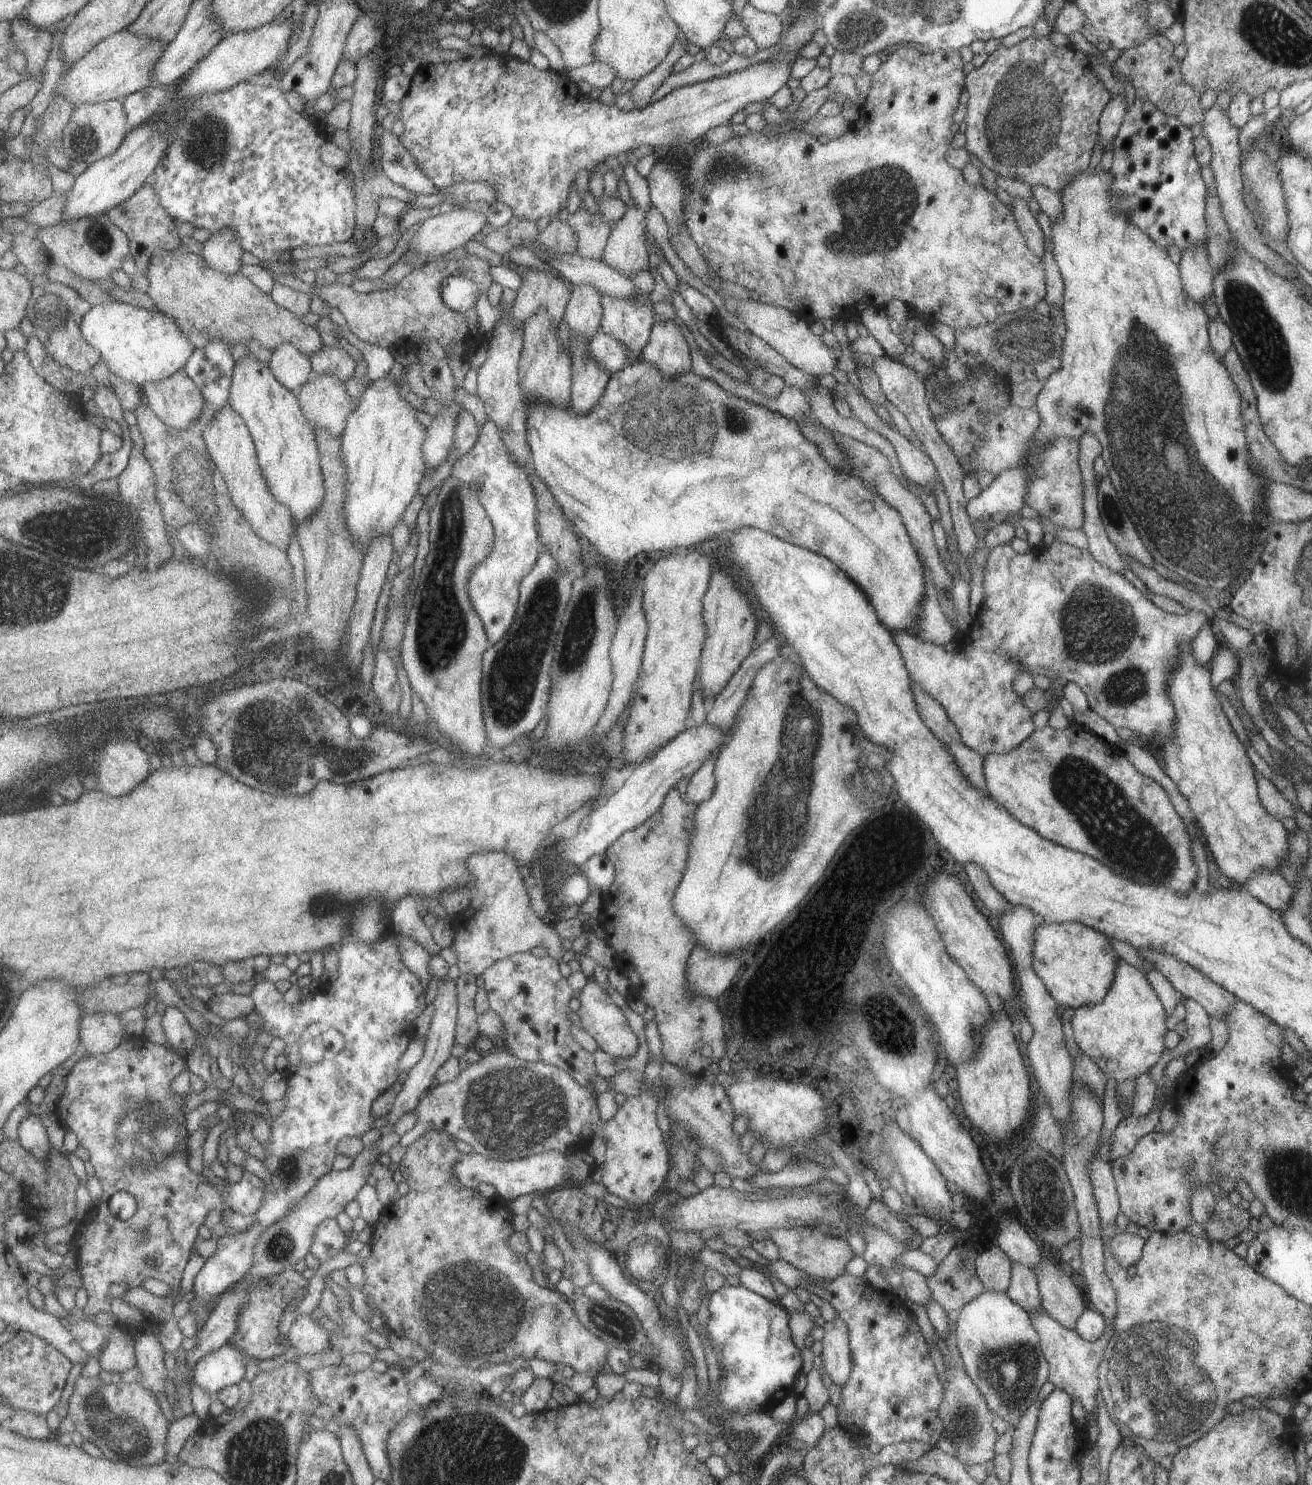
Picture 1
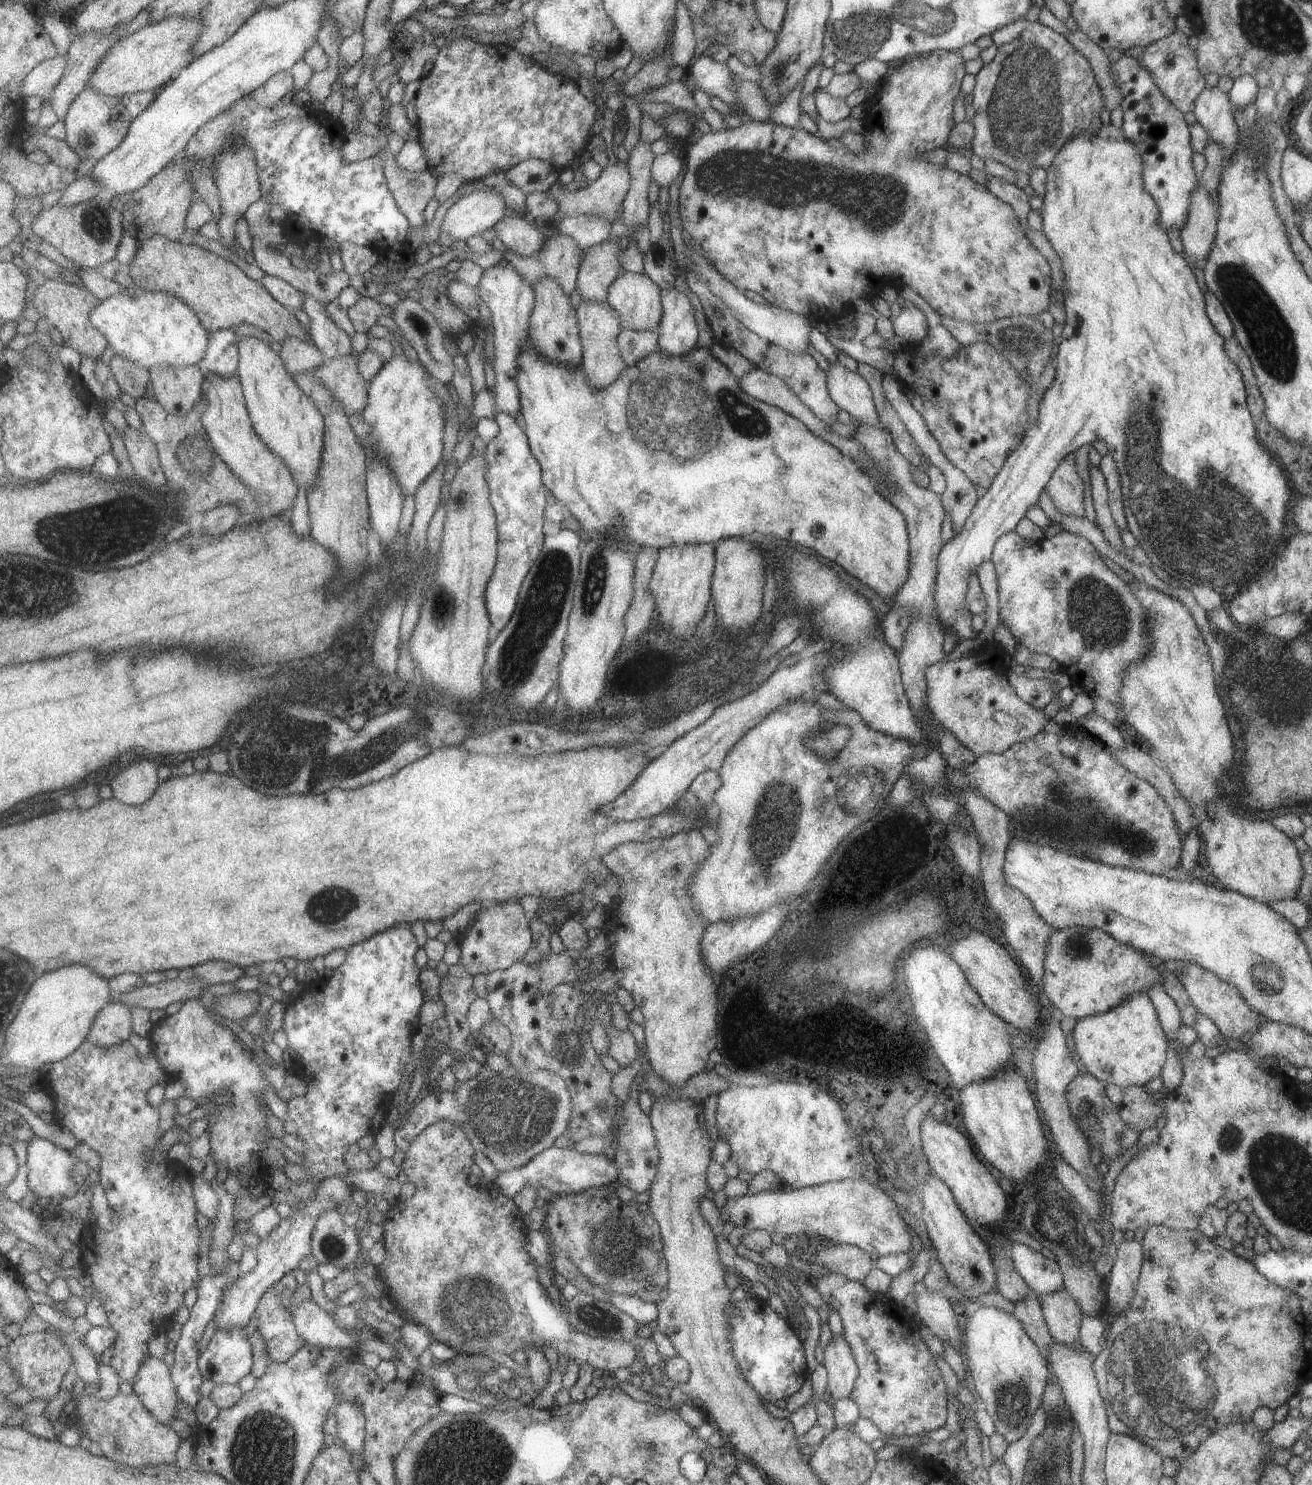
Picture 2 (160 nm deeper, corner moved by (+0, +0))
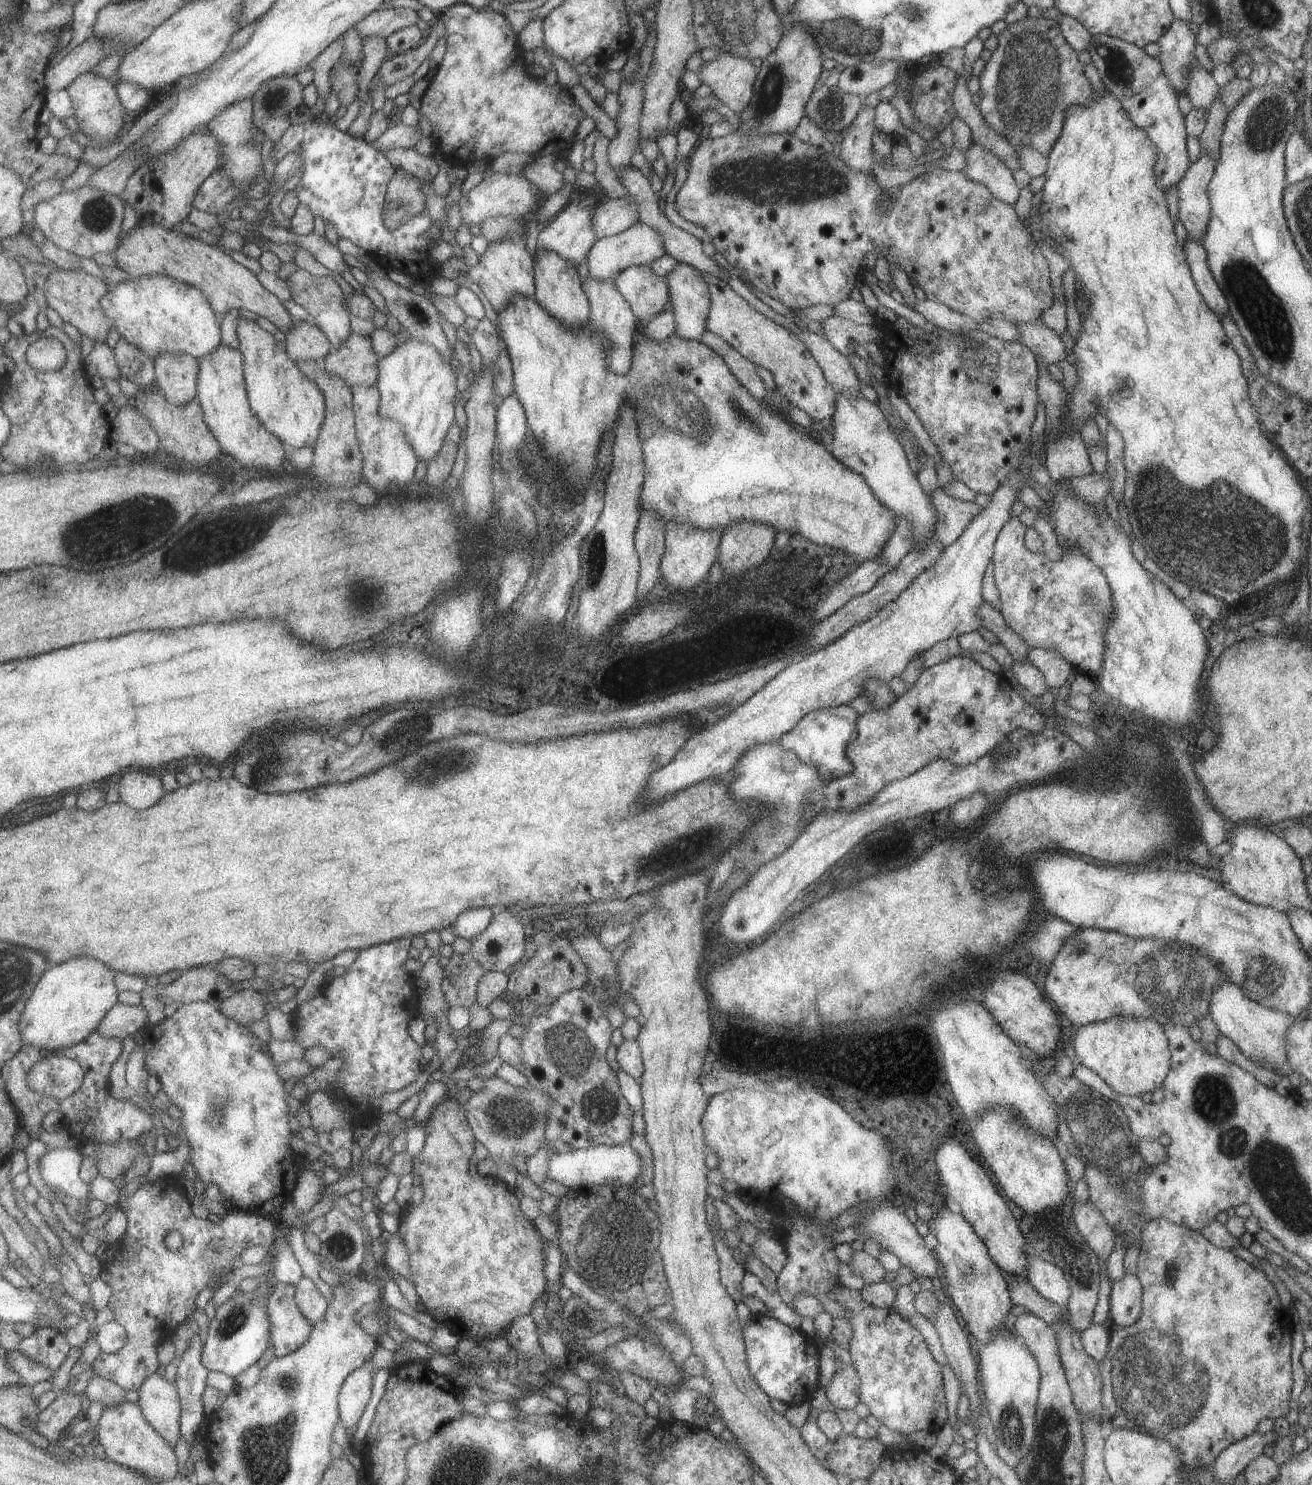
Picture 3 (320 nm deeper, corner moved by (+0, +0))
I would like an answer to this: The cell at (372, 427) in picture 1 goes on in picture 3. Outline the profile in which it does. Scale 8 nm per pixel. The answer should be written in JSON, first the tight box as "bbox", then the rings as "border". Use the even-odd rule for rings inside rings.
{"bbox":[378,336,455,463],"border":[[[405,336],[405,342],[378,365],[378,388],[381,392],[379,412],[385,418],[405,426],[407,440],[415,448],[419,460],[430,463],[441,448],[449,424],[453,422],[455,376],[449,363],[438,354],[435,346]]]}

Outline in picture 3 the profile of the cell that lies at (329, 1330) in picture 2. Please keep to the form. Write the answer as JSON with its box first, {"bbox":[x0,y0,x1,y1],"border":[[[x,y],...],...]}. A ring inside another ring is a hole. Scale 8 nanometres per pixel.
{"bbox":[296,1278,329,1326],"border":[[[303,1278],[296,1285],[296,1298],[299,1309],[313,1326],[327,1315],[329,1304],[321,1290],[315,1286],[311,1278]]]}

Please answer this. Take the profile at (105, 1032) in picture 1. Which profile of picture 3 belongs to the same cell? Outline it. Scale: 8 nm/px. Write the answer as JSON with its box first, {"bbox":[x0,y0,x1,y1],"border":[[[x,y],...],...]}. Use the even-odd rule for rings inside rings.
{"bbox":[98,1003,148,1039],"border":[[[118,1003],[103,1020],[98,1031],[107,1037],[124,1039],[135,1032],[141,1032],[147,1021],[148,1013],[141,1004],[123,1006]]]}

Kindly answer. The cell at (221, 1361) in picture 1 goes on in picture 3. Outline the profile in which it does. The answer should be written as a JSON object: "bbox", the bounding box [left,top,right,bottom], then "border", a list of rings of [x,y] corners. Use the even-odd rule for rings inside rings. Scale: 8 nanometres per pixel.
{"bbox":[202,1291,272,1378],"border":[[[235,1291],[227,1302],[216,1309],[202,1355],[202,1362],[210,1372],[223,1372],[235,1378],[249,1366],[256,1364],[257,1360],[267,1352],[267,1348],[272,1344],[271,1322],[267,1306],[270,1295],[271,1291],[259,1300],[254,1291]]]}

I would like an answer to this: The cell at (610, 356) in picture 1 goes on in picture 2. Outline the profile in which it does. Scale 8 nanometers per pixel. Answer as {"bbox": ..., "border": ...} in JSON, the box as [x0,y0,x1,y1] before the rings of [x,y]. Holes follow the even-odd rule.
{"bbox":[616,329,658,367],"border":[[[623,329],[616,339],[621,359],[626,367],[658,351],[658,332],[656,329]]]}

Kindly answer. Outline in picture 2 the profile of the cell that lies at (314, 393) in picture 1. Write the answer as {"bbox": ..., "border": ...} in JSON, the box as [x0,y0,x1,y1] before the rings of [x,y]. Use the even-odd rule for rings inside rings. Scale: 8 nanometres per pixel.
{"bbox":[314,352,370,416],"border":[[[354,352],[350,356],[325,360],[314,372],[316,378],[343,404],[349,416],[363,413],[370,404],[370,384],[361,375],[360,356]]]}

